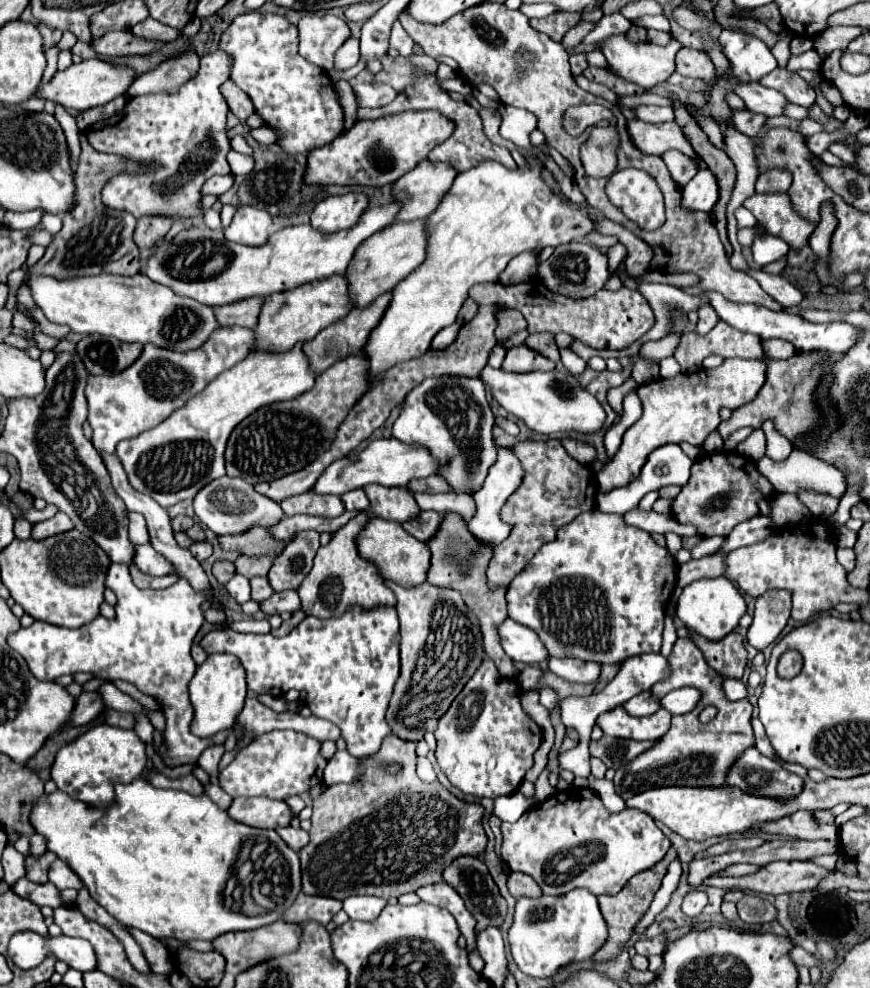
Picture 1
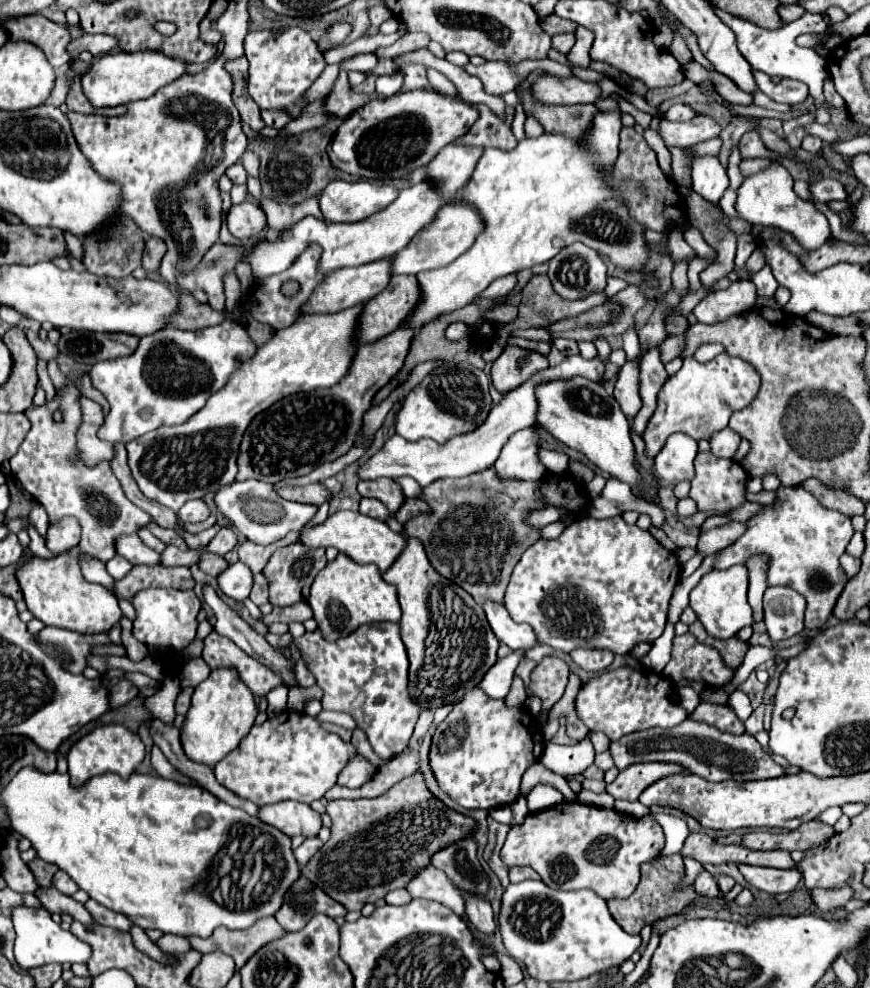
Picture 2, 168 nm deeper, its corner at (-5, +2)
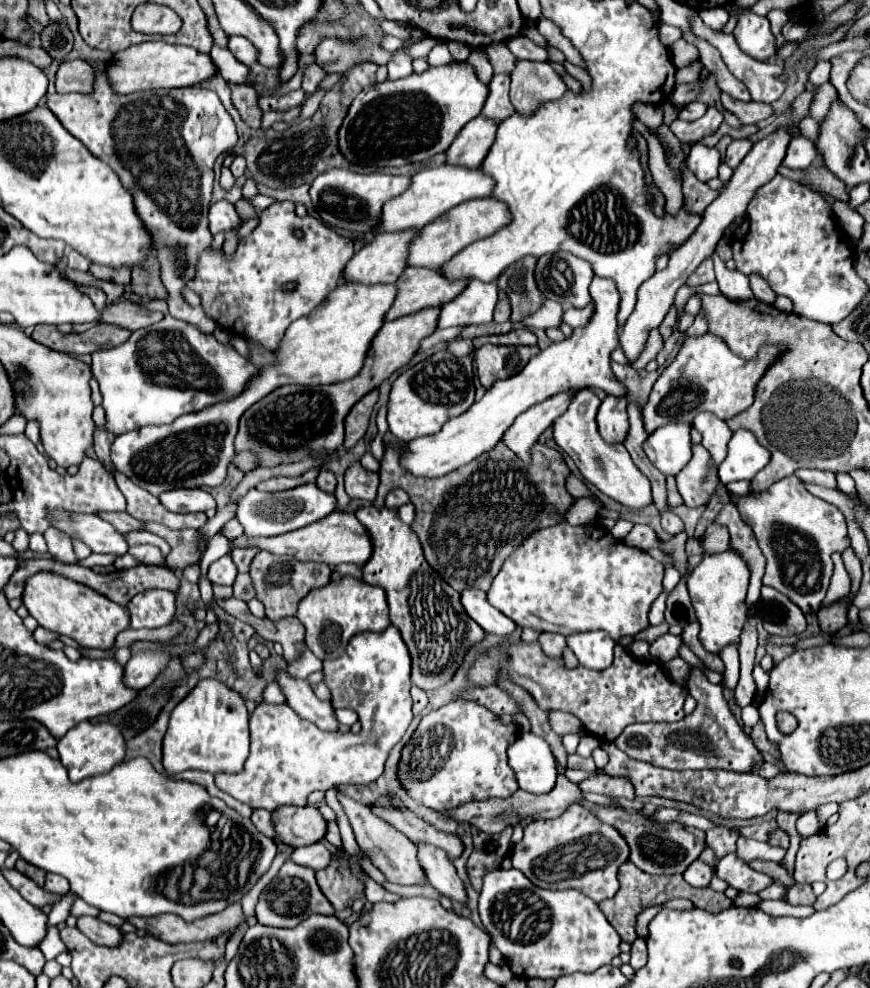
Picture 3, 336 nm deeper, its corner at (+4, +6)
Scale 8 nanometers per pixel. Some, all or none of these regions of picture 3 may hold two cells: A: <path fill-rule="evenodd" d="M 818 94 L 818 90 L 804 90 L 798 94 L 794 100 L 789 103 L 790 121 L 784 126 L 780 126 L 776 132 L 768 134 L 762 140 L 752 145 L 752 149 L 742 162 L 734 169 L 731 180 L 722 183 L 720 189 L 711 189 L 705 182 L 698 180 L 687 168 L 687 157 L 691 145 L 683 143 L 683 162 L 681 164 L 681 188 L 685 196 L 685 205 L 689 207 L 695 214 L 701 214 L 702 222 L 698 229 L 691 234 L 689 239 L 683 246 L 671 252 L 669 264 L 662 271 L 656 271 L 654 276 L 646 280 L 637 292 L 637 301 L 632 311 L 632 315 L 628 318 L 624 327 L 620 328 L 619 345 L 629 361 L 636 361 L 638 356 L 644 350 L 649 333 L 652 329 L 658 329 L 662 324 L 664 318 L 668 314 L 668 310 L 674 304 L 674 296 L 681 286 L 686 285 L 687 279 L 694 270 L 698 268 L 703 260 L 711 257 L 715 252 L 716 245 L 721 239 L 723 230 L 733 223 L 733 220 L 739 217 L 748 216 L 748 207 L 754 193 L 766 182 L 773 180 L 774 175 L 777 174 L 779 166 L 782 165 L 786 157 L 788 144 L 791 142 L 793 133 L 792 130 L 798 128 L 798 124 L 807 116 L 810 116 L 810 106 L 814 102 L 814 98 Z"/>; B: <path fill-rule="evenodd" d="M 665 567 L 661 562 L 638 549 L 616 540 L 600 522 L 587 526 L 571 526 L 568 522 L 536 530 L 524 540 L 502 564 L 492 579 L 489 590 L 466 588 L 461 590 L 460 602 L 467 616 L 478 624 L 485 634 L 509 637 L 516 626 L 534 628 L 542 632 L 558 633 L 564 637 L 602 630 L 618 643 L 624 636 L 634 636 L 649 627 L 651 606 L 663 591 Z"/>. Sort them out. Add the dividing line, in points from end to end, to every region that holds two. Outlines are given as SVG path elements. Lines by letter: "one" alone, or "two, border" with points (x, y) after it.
A: two, border (728, 181), (721, 192), (703, 210), (703, 214)
B: two, border (487, 591), (486, 599), (517, 624)

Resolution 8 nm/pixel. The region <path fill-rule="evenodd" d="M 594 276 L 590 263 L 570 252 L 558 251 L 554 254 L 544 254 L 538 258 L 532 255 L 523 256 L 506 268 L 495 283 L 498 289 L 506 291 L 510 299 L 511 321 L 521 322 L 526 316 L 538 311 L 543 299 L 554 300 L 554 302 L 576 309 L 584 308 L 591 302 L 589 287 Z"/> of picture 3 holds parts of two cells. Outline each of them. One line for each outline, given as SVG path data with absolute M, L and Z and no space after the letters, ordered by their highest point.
M570 252L544 254L535 266L535 281L543 299L576 309L591 302L589 287L594 276L590 263Z
M528 255L511 264L498 276L497 288L506 291L511 305L511 321L521 322L542 306L543 296L535 281L537 258Z

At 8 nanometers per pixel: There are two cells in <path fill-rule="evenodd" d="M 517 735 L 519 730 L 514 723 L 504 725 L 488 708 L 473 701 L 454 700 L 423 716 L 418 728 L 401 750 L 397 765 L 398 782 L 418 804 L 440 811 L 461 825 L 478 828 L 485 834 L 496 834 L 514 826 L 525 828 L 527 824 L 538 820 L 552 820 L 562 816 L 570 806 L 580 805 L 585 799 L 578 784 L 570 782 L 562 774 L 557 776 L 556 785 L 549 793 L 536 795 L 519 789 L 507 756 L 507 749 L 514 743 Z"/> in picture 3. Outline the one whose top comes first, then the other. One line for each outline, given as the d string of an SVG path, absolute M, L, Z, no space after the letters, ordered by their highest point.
M454 700L423 716L418 728L401 750L397 765L398 782L412 800L437 811L457 808L460 804L472 801L507 798L519 790L507 756L507 749L514 743L517 735L519 730L514 723L504 725L488 708L473 701Z
M560 774L557 776L557 782L553 790L546 794L530 794L530 792L519 789L507 798L489 798L486 801L467 802L460 804L457 808L441 810L440 812L461 825L470 825L486 832L485 834L496 834L496 832L502 832L505 828L514 828L514 826L525 828L527 824L534 821L552 820L555 817L562 816L562 813L566 812L566 809L570 806L580 805L583 800L585 799L578 784L570 782L566 776Z

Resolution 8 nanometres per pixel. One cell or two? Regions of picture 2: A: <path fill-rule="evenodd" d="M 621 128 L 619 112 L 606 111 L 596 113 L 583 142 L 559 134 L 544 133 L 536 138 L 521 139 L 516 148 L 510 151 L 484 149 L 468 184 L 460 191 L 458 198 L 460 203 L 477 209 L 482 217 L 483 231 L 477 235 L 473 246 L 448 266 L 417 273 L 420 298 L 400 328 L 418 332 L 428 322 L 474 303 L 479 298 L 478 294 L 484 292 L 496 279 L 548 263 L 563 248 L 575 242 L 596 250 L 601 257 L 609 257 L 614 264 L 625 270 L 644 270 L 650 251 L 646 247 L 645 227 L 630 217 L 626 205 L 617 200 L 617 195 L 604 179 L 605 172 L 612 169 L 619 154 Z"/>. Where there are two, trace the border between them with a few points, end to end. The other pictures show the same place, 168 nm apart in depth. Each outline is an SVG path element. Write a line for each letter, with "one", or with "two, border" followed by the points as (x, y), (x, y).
A: one

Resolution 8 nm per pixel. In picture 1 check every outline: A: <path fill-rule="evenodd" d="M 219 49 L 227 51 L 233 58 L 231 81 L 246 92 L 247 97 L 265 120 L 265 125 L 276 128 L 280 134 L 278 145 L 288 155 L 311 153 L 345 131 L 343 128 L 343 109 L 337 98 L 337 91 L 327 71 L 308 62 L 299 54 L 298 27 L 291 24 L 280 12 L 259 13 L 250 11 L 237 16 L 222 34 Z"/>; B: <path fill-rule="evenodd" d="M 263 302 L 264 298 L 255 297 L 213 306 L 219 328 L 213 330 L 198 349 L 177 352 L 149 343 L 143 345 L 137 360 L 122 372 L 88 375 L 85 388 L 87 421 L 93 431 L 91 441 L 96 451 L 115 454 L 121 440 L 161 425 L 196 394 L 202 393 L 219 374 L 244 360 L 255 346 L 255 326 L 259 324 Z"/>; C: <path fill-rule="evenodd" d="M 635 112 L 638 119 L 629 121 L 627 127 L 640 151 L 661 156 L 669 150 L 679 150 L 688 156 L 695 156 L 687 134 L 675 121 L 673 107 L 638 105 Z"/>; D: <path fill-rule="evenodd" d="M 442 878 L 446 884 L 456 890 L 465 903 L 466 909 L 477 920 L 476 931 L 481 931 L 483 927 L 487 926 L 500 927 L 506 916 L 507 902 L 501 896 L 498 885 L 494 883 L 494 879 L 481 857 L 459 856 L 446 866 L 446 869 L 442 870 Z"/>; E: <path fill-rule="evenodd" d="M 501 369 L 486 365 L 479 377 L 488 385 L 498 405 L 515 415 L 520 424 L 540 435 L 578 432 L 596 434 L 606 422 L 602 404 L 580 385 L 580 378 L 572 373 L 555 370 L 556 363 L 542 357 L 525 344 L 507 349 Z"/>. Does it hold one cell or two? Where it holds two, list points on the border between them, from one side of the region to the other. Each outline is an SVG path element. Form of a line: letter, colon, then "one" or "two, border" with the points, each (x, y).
A: one
B: two, border (219, 326), (241, 325), (254, 329)
C: two, border (637, 119), (654, 123), (675, 121)
D: one
E: two, border (501, 369), (511, 372), (547, 371), (554, 369)

